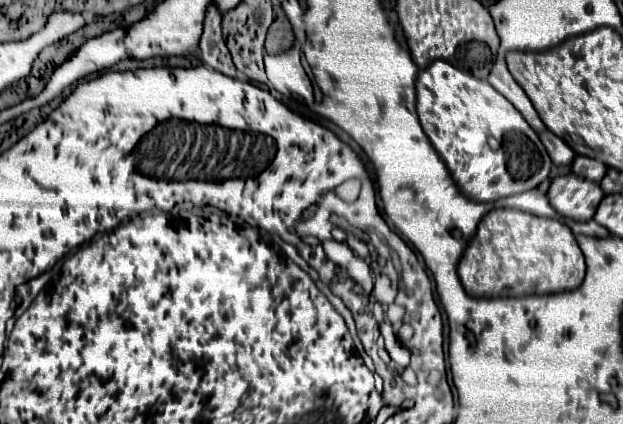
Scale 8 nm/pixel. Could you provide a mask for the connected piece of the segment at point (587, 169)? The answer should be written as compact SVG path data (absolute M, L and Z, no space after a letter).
M576 156L572 162L572 172L586 178L586 180L594 180L600 182L606 174L606 166L594 158L586 158L586 156Z

